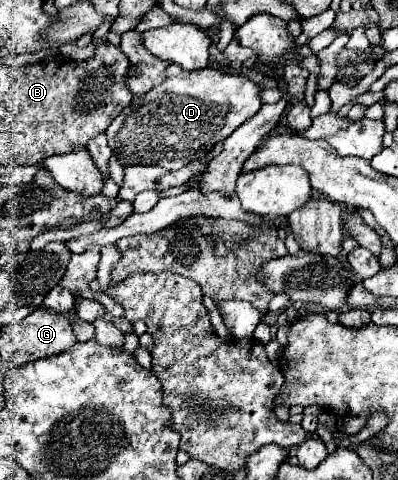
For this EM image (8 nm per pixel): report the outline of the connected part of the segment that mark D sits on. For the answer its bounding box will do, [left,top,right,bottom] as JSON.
[106,65,262,169]

